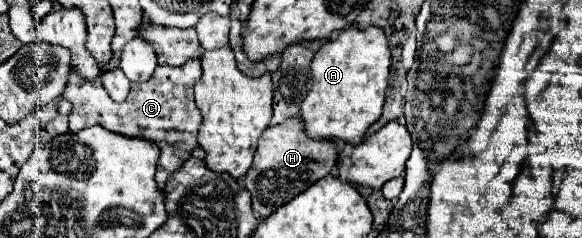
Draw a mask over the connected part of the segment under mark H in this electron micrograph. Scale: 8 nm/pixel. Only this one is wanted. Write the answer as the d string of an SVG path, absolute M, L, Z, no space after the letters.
M291 117L263 131L253 165L243 177L243 185L253 197L253 211L257 213L257 217L265 219L275 209L289 203L293 197L311 187L315 181L327 177L335 165L337 143L331 143L331 139L311 139L307 131L303 131L303 121L299 117Z

